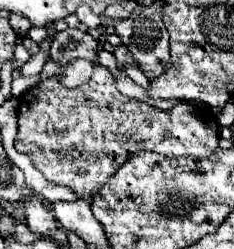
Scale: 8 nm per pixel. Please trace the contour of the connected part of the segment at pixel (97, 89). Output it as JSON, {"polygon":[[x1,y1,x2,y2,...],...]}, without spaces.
{"polygon":[[94,64,92,78,78,88,66,88,60,78,52,76,26,90,18,102,16,150,30,156,36,170,40,170,52,184,70,186,78,198,92,198,100,186,138,150,194,158,210,158,218,150,218,122,210,110,202,110,190,102,178,102,172,110,158,110,142,100,128,98,120,94,112,72,102,64]]}

